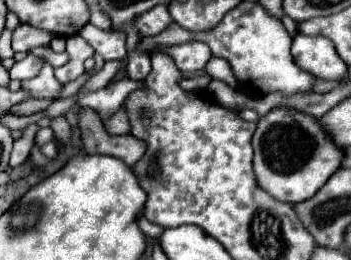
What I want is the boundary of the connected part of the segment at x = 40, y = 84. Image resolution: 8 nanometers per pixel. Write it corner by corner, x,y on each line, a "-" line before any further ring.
43,60
43,68
41,72
33,78
33,80
25,80
21,82
21,88
27,90
33,98
59,98
63,84
53,76
53,66

